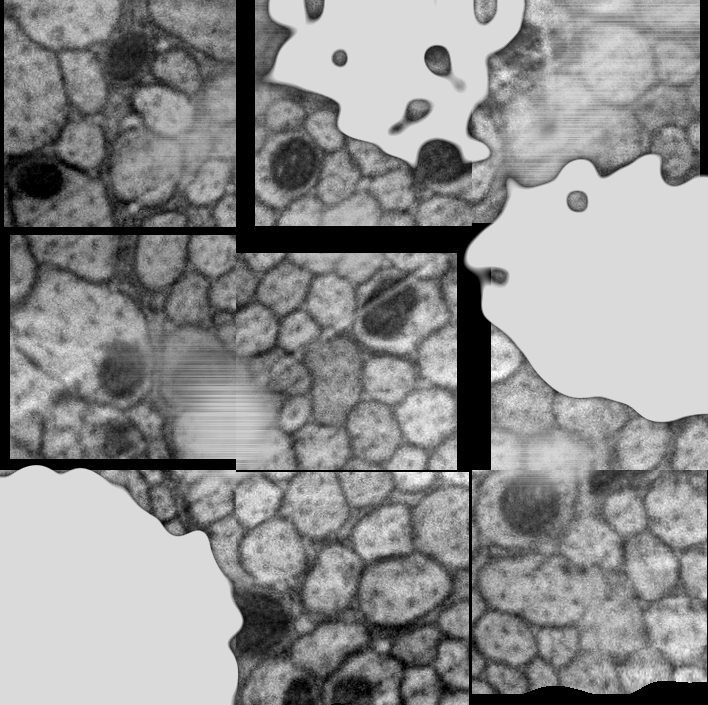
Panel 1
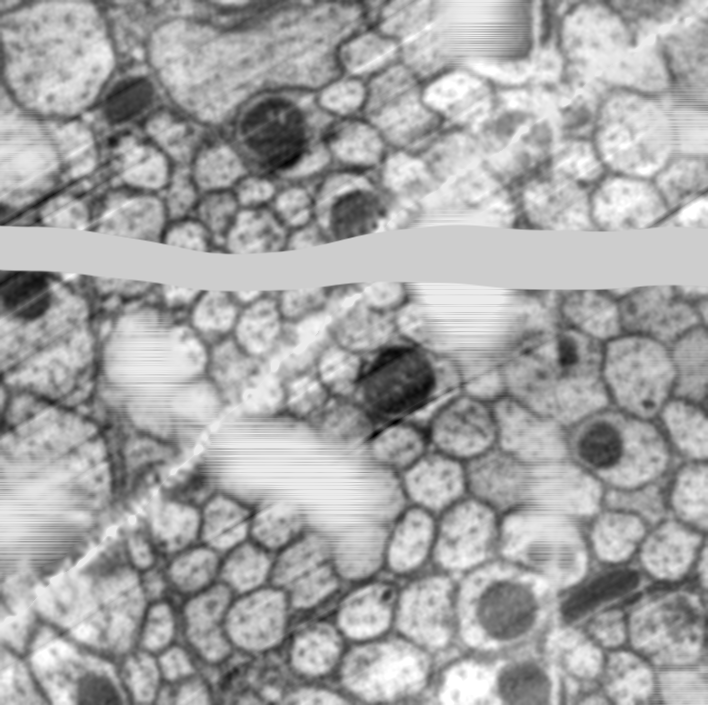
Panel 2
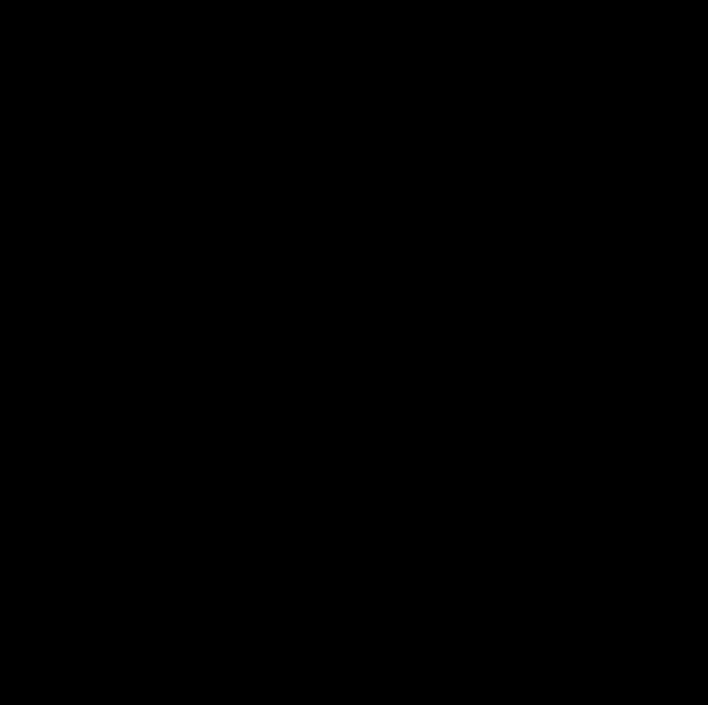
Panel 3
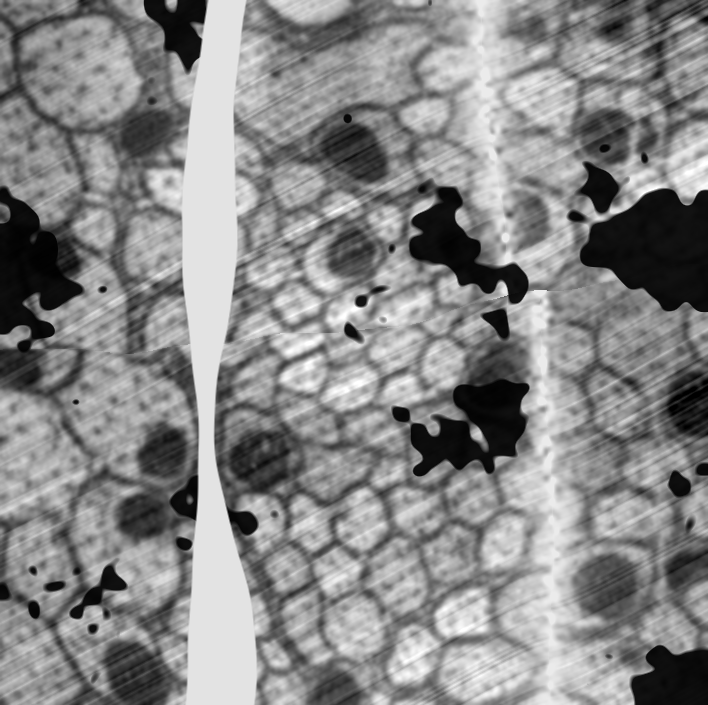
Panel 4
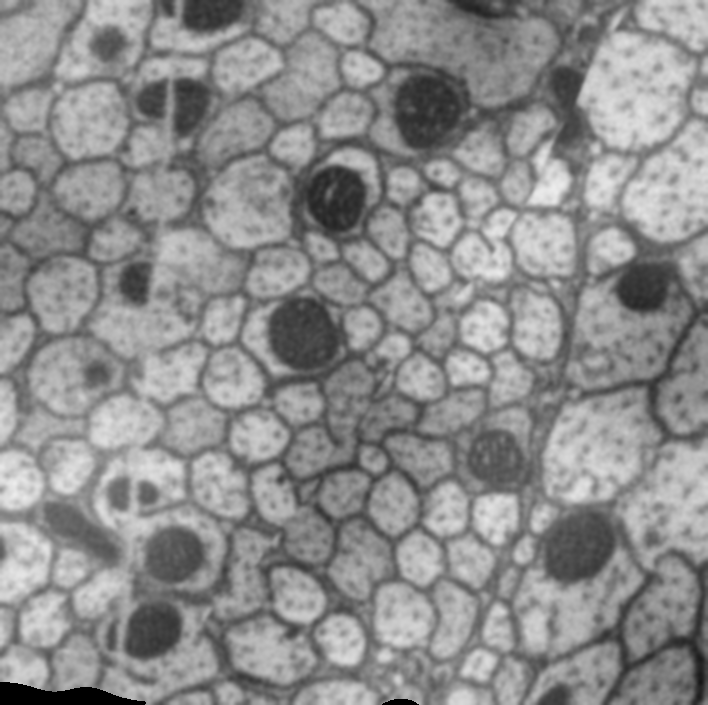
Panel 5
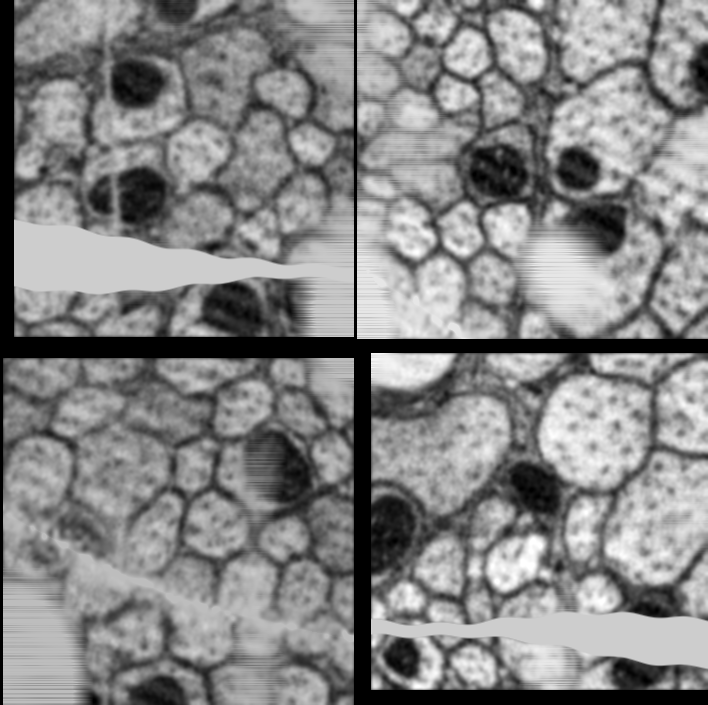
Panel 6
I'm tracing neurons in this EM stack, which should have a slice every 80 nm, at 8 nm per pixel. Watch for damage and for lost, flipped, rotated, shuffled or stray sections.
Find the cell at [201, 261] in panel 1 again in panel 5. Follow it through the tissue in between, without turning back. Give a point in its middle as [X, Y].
[485, 327]

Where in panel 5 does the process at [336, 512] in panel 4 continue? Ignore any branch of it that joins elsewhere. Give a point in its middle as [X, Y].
[393, 506]

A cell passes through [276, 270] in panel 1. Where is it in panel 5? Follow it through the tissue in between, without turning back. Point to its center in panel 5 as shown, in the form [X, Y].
[403, 305]

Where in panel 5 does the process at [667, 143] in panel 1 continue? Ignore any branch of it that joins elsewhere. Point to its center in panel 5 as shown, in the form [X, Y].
[15, 189]

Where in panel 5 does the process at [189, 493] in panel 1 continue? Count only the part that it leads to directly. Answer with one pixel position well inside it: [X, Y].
[472, 563]

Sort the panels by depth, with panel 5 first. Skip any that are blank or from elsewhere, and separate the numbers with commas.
5, 2, 6, 4, 1

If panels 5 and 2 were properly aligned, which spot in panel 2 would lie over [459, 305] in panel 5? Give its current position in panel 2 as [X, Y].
[210, 333]

